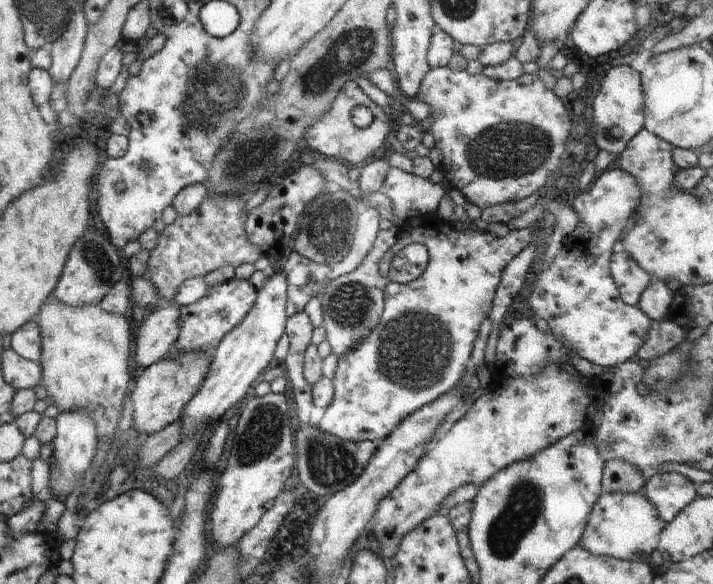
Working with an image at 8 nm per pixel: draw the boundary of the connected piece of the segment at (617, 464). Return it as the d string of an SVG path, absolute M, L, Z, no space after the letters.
M614 458L607 463L603 470L602 492L641 492L645 486L646 473L630 466L626 460Z

